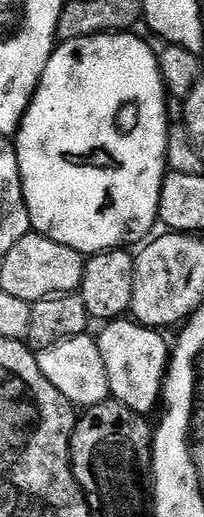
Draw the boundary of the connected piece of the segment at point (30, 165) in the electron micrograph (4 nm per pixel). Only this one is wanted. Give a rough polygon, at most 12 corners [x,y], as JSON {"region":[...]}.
{"region":[[61,41],[16,133],[31,229],[145,241],[168,175],[158,52]]}

